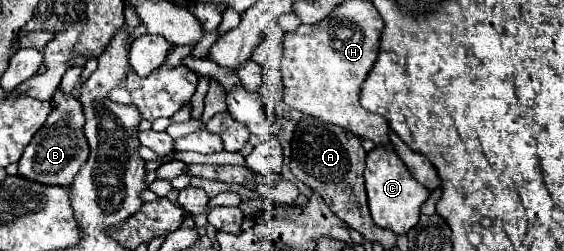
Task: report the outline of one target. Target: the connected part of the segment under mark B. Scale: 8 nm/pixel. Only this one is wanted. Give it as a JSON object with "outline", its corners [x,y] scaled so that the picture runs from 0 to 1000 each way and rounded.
{"outline":[[[106,363],[103,378],[96,378],[96,402],[103,426],[92,434],[82,490],[74,498],[74,522],[67,522],[67,538],[60,538],[60,554],[43,594],[32,641],[32,697],[71,737],[121,745],[131,697],[142,681],[142,665],[156,633],[156,570],[145,530],[149,450],[145,450],[142,402],[135,402],[128,378],[110,378]]]}

